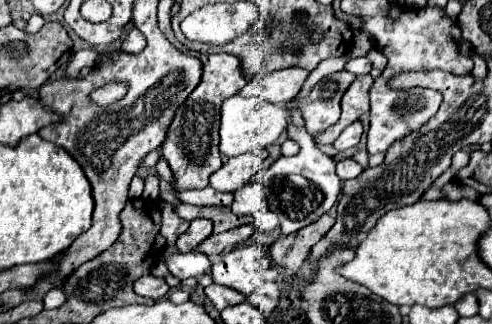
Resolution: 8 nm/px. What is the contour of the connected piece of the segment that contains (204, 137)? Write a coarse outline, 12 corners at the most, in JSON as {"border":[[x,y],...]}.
{"border":[[198,54],[202,80],[160,152],[174,192],[222,166],[220,106],[246,84],[236,56]]}

